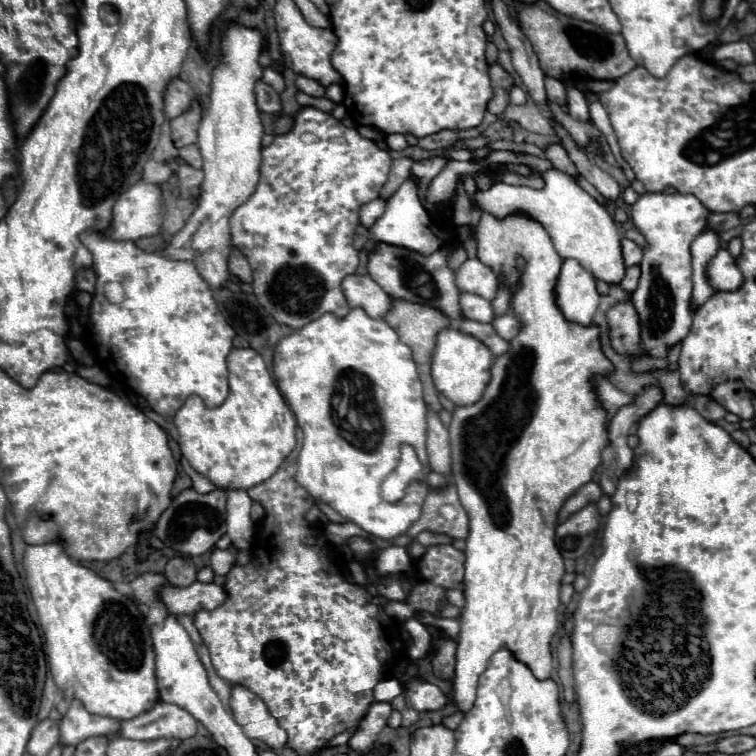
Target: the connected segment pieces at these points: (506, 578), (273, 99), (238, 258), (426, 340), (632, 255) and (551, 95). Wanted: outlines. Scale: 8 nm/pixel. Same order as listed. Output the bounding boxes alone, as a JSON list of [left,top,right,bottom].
[[448,212,612,712],[254,80,282,114],[230,252,252,282],[384,298,452,410],[622,238,642,266],[546,78,566,104]]

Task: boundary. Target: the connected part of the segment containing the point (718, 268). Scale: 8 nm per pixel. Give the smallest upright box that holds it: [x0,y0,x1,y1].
[708,248,744,292]

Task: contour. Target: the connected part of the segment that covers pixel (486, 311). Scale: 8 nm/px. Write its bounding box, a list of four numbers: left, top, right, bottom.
[460,292,494,322]

